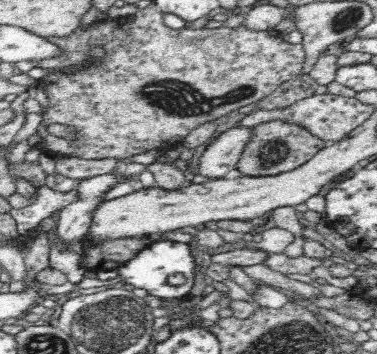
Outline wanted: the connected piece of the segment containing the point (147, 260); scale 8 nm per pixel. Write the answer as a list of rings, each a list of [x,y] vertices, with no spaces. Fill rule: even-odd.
[[[163,239],[158,243],[152,243],[146,249],[142,249],[142,252],[133,261],[130,261],[119,270],[126,283],[132,284],[135,288],[146,290],[148,295],[182,301],[190,297],[190,291],[196,282],[197,267],[195,258],[187,243]],[[178,274],[186,277],[186,283],[178,285],[178,287],[168,285],[168,276]]]

